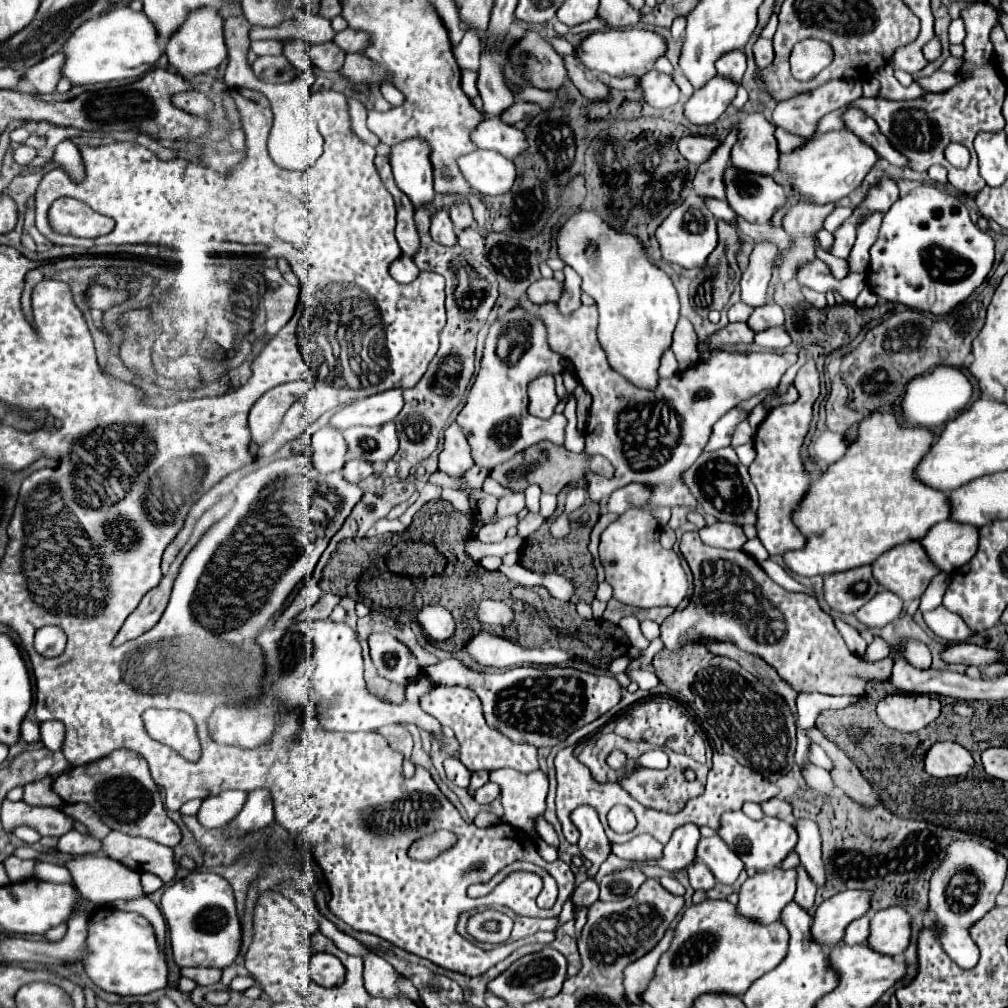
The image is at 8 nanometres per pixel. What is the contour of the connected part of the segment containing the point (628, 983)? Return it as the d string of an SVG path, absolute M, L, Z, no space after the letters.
M669 930L651 952L637 958L633 964L629 964L625 968L623 986L625 986L625 1002L627 1004L641 1004L641 990L645 990L649 978L653 976L659 956L669 948L669 938L673 938L673 930Z

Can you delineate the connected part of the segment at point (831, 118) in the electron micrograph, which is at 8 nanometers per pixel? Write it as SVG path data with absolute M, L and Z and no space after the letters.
M841 108L841 110L835 110L835 112L829 112L825 118L819 120L819 126L817 126L817 132L829 132L829 130L843 130L845 128L845 122L841 120L843 114L845 114L847 108Z

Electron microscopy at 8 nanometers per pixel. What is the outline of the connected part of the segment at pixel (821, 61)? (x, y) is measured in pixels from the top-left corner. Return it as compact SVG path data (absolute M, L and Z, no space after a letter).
M815 38L796 44L789 57L791 73L799 81L811 80L825 69L831 60L831 46Z

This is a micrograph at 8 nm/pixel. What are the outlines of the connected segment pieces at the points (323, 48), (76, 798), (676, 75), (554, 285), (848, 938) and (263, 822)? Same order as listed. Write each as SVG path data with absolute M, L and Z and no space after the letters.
M333 42L311 46L309 56L319 70L341 70L345 60L345 52Z
M115 750L113 754L97 762L83 764L63 772L53 782L53 790L67 804L87 802L89 806L93 806L93 810L111 830L119 830L129 836L145 836L163 846L177 846L181 840L181 830L167 816L147 762L141 754L133 750Z
M673 72L672 74L675 83L678 85L684 97L689 98L694 92L691 83L680 72Z
M555 278L551 280L537 280L533 282L529 288L527 288L527 298L535 304L545 304L545 302L557 302L559 296L561 296L561 290L563 290L563 284L557 282Z
M865 914L857 920L853 920L847 928L845 928L845 936L843 936L843 942L847 946L853 946L853 944L865 944L867 936L869 936L869 920L871 916Z
M251 790L247 794L247 802L231 822L231 830L239 836L245 830L261 828L273 822L273 798L269 790Z

